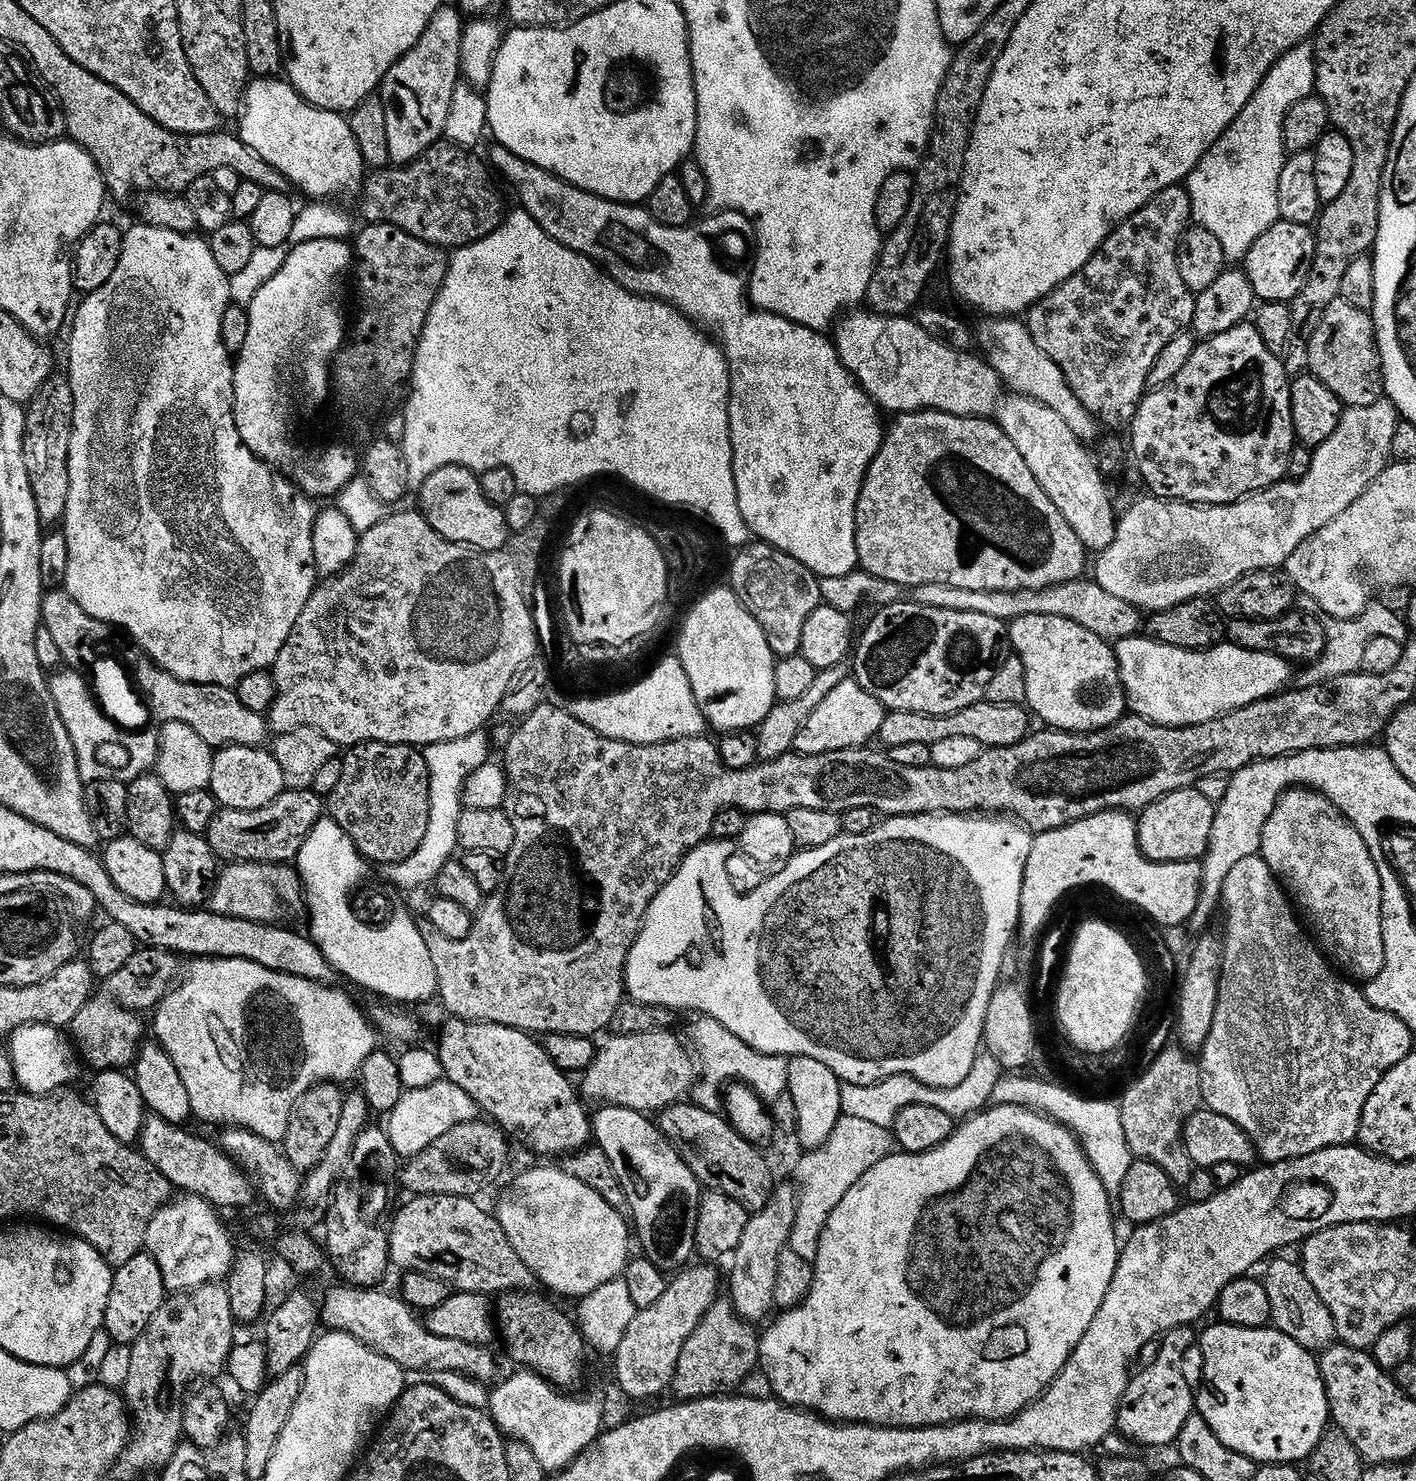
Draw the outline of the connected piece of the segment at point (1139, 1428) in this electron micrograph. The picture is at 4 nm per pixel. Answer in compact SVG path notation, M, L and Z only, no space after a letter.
M1168 1348L1164 1356L1158 1357L1149 1366L1145 1376L1135 1377L1118 1417L1119 1435L1124 1435L1126 1439L1133 1440L1144 1448L1164 1448L1167 1444L1175 1445L1179 1441L1182 1426L1186 1426L1186 1422L1194 1414L1197 1398L1194 1388L1192 1392L1191 1378L1180 1365L1183 1360L1182 1349Z

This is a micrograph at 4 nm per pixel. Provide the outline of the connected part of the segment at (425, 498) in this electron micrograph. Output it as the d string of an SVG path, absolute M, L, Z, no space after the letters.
M457 464L446 466L442 470L434 470L430 478L426 478L420 485L419 511L430 522L433 530L442 538L459 544L469 544L475 548L503 549L504 544L510 537L507 518L504 516L504 508L501 505L490 502L480 485L480 477L477 473L471 472L468 468L459 468Z

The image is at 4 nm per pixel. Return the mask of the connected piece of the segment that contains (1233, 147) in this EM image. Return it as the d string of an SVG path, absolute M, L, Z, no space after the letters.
M1294 57L1276 60L1276 66L1269 70L1259 90L1228 129L1222 147L1186 181L1195 215L1200 215L1199 223L1218 237L1228 262L1243 261L1258 238L1281 219L1280 188L1286 159L1283 126L1291 108L1315 93L1313 57Z

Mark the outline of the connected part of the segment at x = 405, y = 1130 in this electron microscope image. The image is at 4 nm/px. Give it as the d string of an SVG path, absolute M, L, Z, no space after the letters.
M448 1083L427 1091L405 1091L401 1100L394 1106L387 1117L386 1131L397 1157L411 1158L422 1154L422 1150L438 1142L438 1138L442 1138L446 1130L454 1130L454 1126L477 1119L478 1109L466 1090L460 1088L459 1083Z

